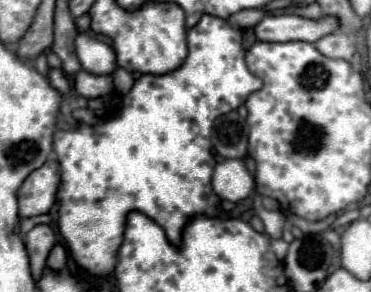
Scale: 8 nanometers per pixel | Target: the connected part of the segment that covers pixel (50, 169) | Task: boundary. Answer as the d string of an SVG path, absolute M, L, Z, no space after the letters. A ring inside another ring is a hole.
M49 159L41 169L35 169L17 191L19 215L31 217L47 213L55 203L59 183L59 165L55 159Z

